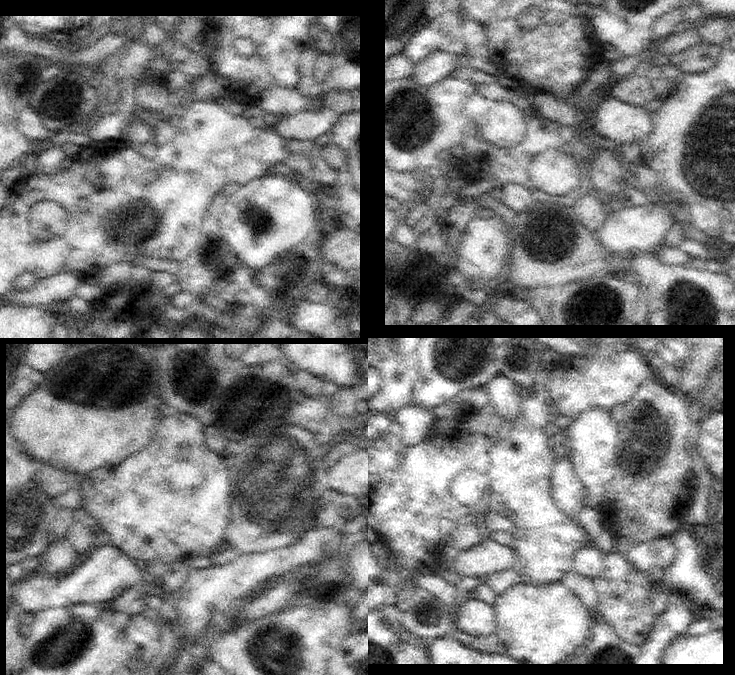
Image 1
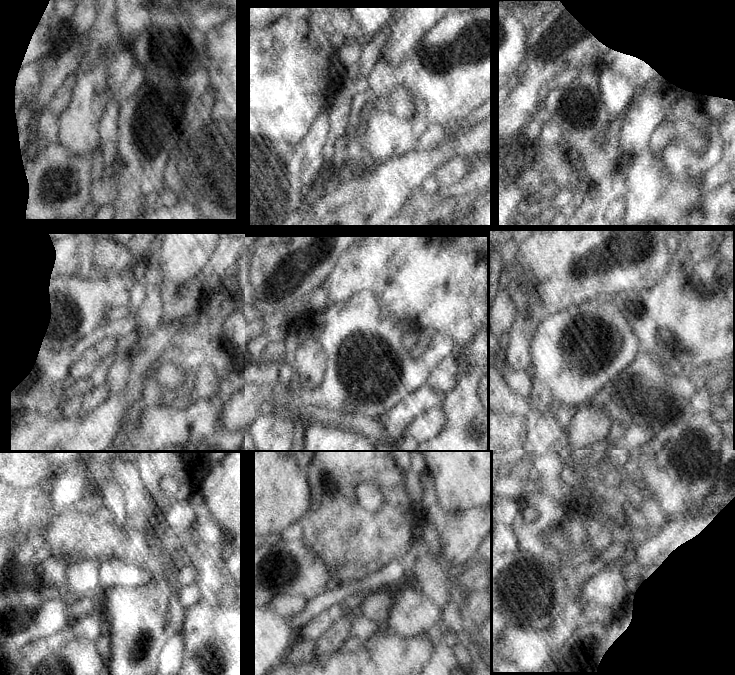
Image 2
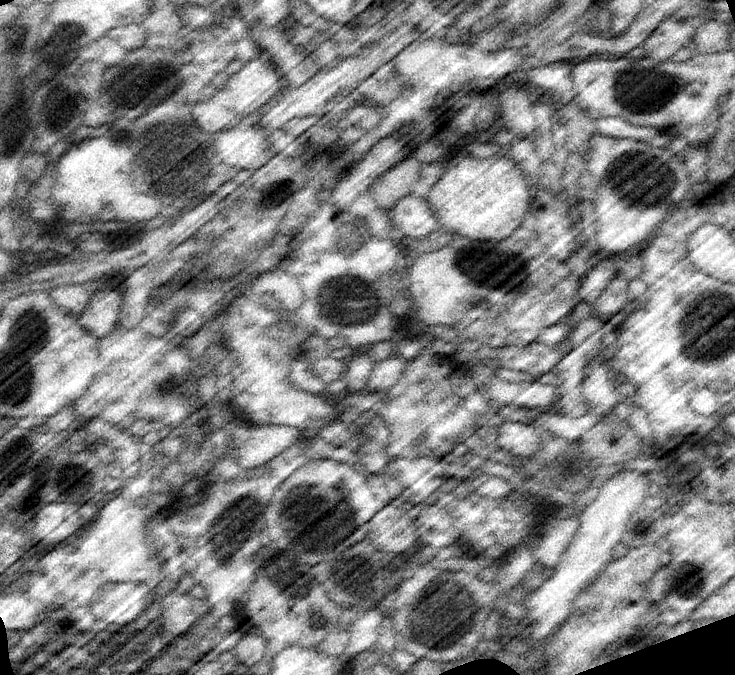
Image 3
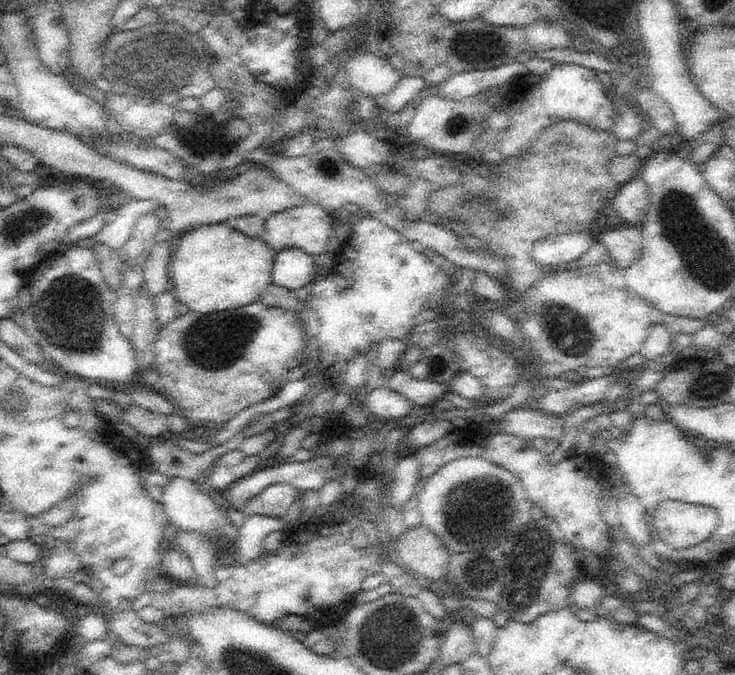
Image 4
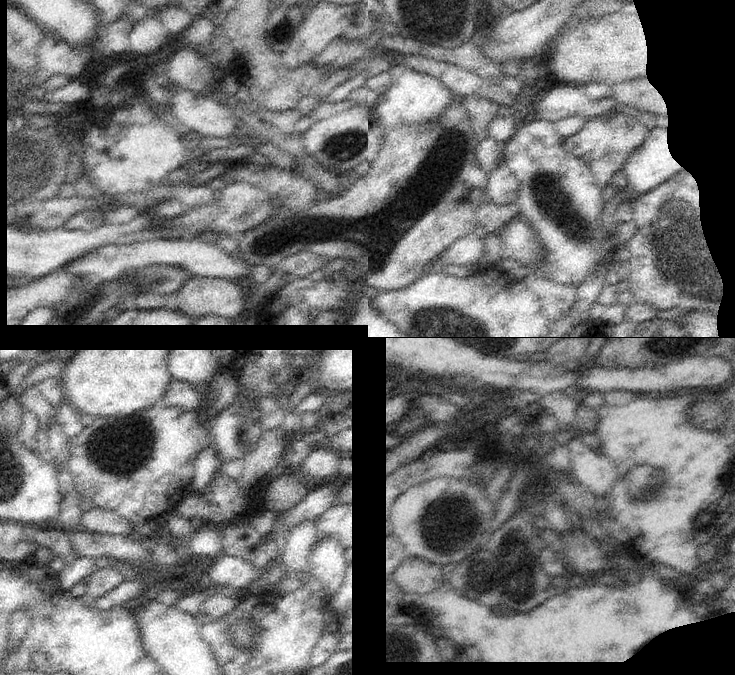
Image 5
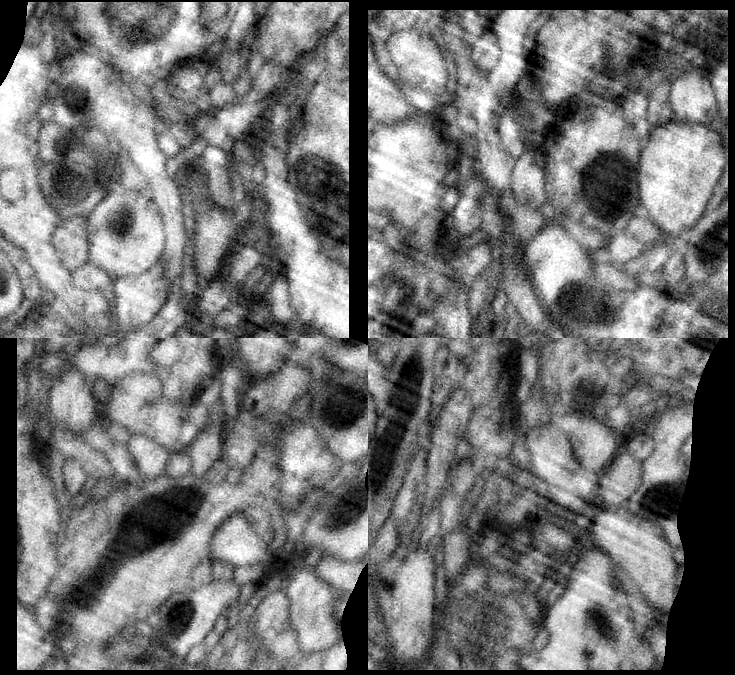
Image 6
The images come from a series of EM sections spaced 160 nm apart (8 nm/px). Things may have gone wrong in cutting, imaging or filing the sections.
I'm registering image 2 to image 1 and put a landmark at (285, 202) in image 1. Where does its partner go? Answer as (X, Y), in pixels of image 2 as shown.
(565, 354)

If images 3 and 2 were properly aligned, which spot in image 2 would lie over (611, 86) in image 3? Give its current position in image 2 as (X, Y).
(132, 611)

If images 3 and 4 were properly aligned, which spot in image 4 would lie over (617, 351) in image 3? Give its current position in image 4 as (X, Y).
(144, 459)

